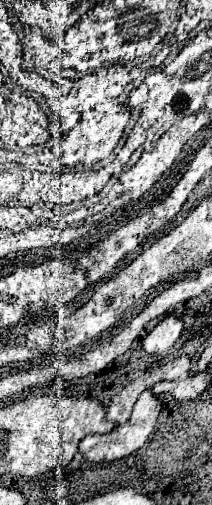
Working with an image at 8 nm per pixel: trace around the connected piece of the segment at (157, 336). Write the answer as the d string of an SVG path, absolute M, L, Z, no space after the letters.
M166 316L162 322L158 322L150 334L142 340L142 346L148 354L164 354L174 346L174 342L182 334L182 320L176 316Z

